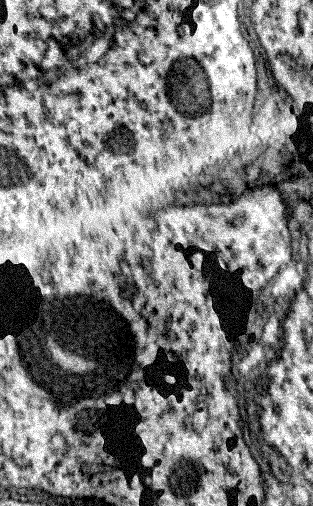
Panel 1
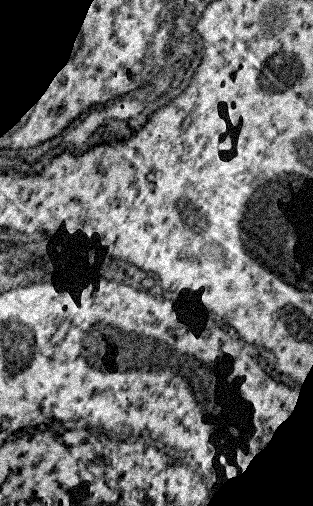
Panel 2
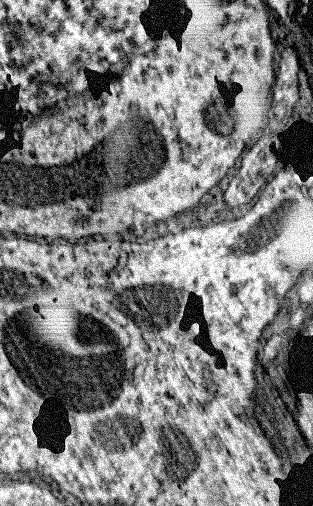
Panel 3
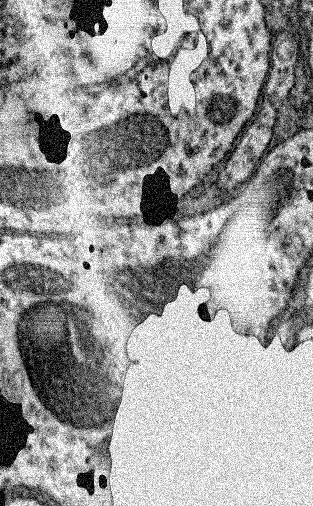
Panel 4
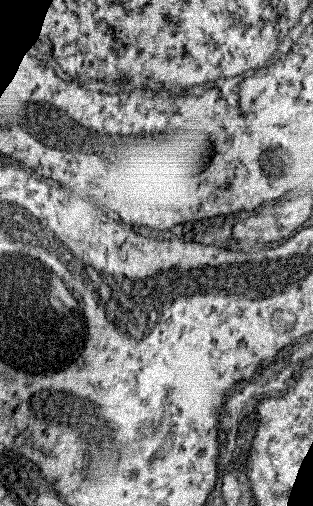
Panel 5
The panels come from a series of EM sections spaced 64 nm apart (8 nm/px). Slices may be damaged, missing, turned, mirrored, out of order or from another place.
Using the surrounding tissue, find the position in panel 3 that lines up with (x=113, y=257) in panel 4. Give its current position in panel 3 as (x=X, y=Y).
(x=118, y=276)

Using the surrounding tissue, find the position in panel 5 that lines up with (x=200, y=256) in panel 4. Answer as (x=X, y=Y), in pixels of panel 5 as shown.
(x=188, y=280)

